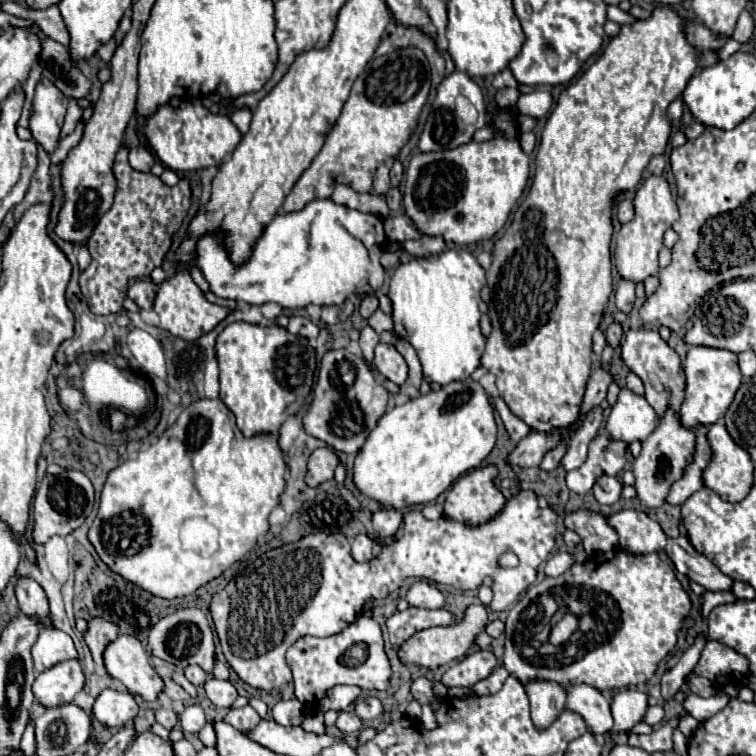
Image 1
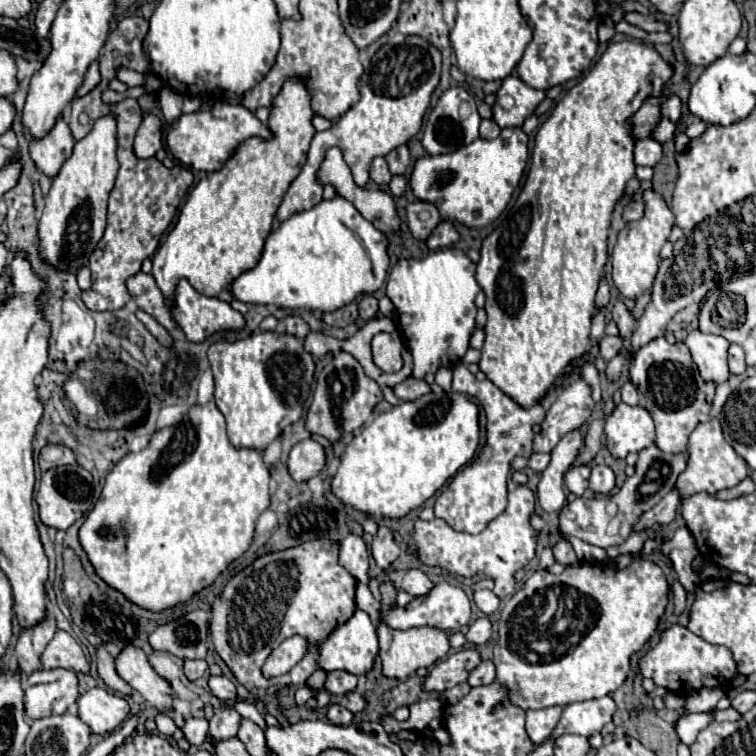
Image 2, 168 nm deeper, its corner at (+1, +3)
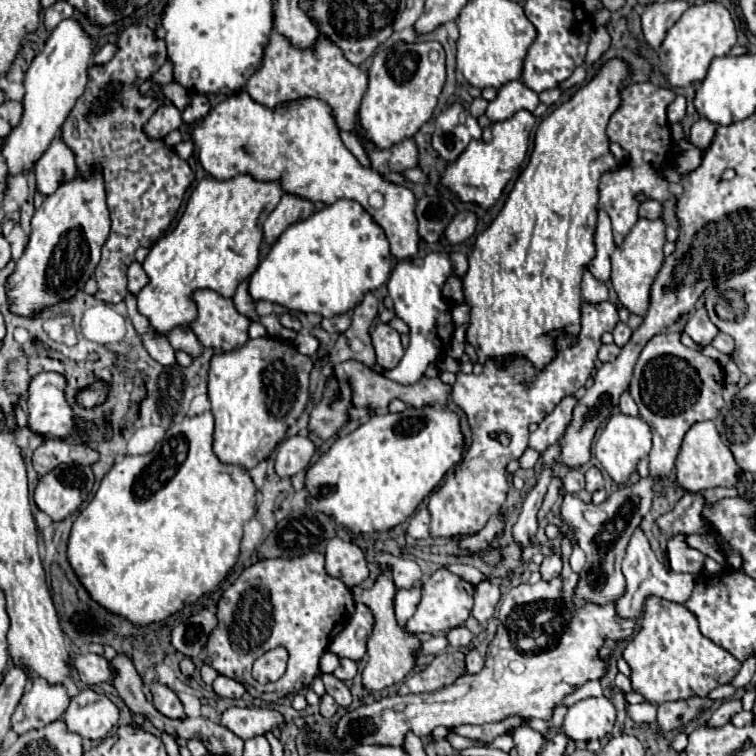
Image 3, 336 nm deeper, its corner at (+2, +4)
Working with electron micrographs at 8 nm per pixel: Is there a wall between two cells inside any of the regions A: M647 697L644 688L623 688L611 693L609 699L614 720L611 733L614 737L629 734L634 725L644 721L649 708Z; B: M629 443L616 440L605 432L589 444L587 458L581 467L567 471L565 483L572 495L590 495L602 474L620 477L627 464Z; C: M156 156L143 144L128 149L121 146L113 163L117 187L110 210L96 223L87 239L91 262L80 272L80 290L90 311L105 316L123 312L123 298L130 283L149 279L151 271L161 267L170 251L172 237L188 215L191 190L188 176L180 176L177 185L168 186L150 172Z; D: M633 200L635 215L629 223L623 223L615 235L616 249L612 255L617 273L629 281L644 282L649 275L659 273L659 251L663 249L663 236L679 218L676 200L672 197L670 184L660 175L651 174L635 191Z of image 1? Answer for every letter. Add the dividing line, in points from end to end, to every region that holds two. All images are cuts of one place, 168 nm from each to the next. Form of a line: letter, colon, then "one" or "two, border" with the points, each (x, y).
A: one
B: one
C: two, border (129, 150), (127, 156), (128, 163), (135, 170), (149, 172)
D: one

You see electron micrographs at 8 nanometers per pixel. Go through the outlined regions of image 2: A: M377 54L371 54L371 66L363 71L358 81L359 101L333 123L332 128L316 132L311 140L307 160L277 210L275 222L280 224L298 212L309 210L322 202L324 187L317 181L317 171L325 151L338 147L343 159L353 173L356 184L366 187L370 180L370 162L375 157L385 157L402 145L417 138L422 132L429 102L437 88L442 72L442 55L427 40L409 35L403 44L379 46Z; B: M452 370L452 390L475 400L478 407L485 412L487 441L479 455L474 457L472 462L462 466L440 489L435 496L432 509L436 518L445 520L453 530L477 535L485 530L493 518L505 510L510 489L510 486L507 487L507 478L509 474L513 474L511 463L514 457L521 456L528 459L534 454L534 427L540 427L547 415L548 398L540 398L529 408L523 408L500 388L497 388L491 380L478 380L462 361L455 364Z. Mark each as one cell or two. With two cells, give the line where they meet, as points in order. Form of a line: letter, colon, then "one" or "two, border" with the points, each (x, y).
A: one
B: one

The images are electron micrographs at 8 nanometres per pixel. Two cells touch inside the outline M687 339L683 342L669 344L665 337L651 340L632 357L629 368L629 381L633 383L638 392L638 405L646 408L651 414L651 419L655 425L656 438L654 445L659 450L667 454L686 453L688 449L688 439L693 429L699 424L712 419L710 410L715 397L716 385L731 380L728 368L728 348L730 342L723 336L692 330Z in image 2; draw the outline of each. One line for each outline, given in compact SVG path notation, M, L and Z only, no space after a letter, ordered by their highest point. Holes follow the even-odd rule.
M692 330L684 341L689 348L692 360L706 382L716 385L731 380L728 368L728 348L730 342L723 336Z
M665 337L651 340L633 355L629 381L638 392L638 405L651 414L656 431L654 445L667 454L686 453L693 429L713 417L709 411L716 388L715 383L700 376L686 344L680 341L669 344Z

